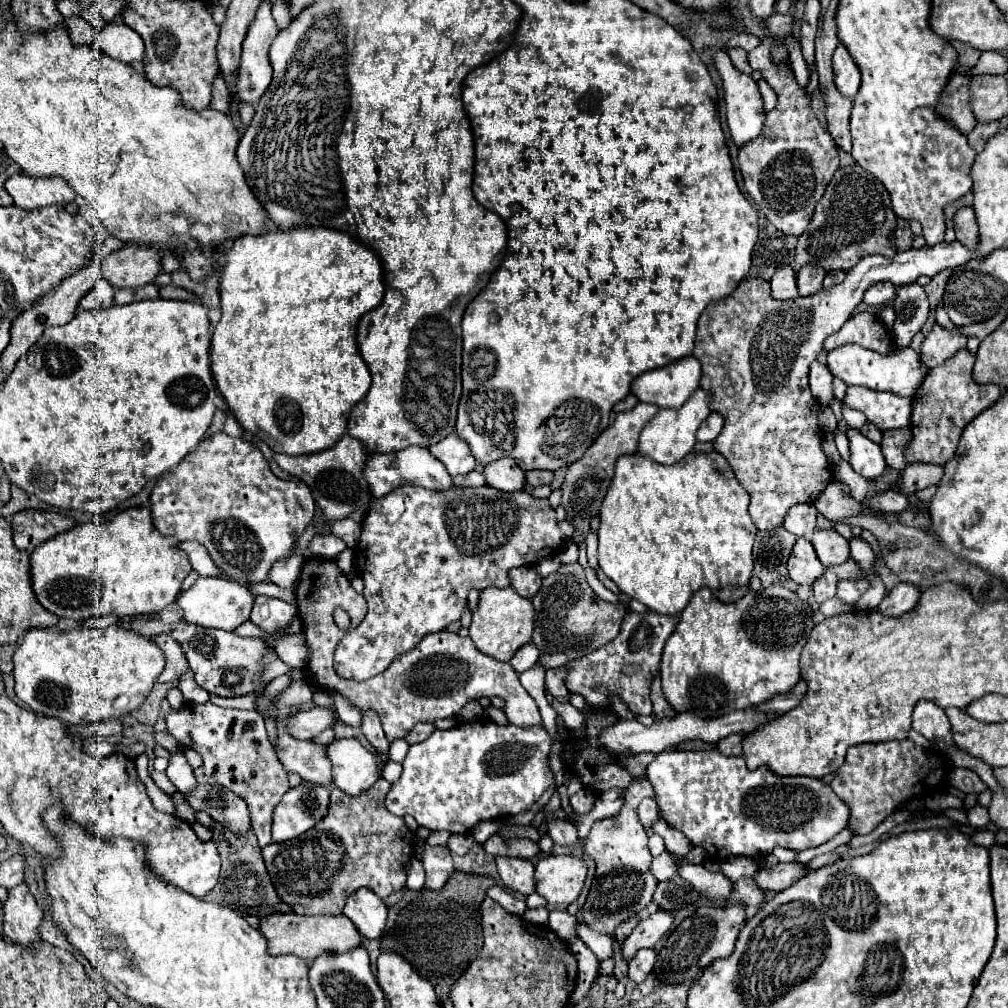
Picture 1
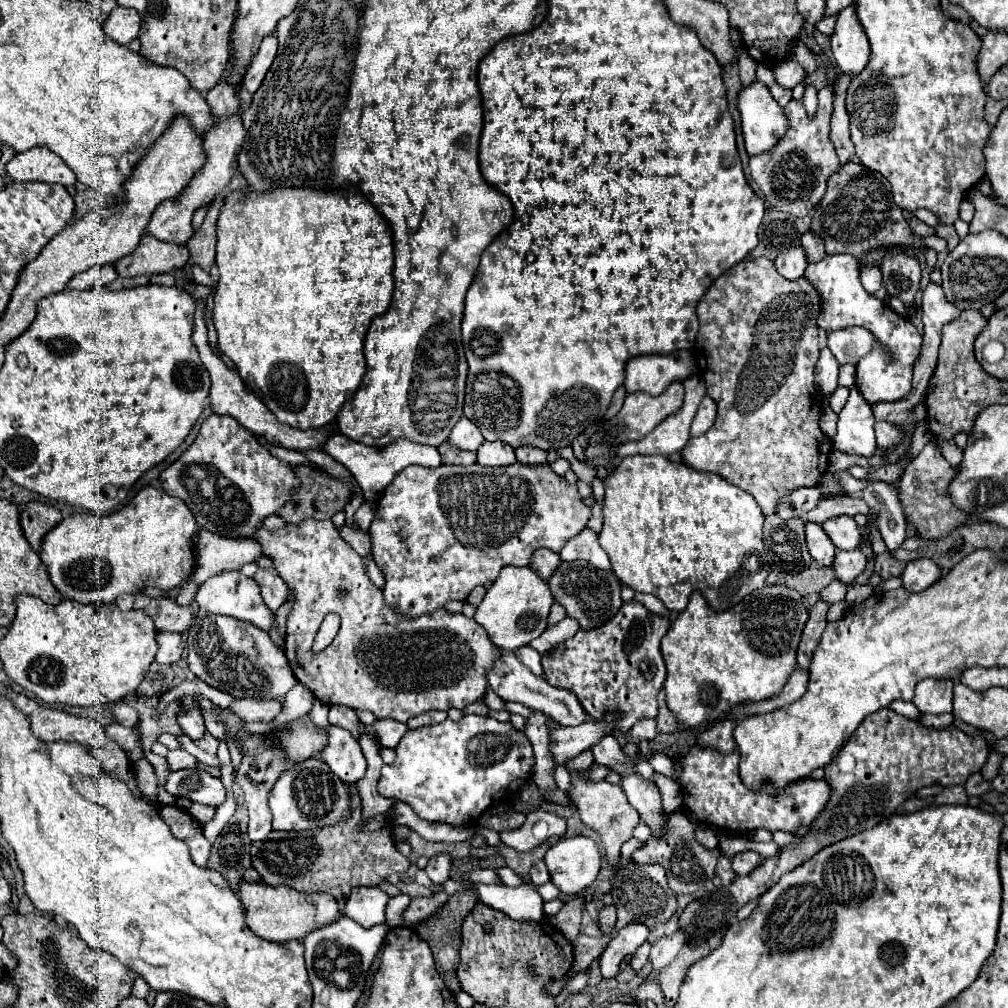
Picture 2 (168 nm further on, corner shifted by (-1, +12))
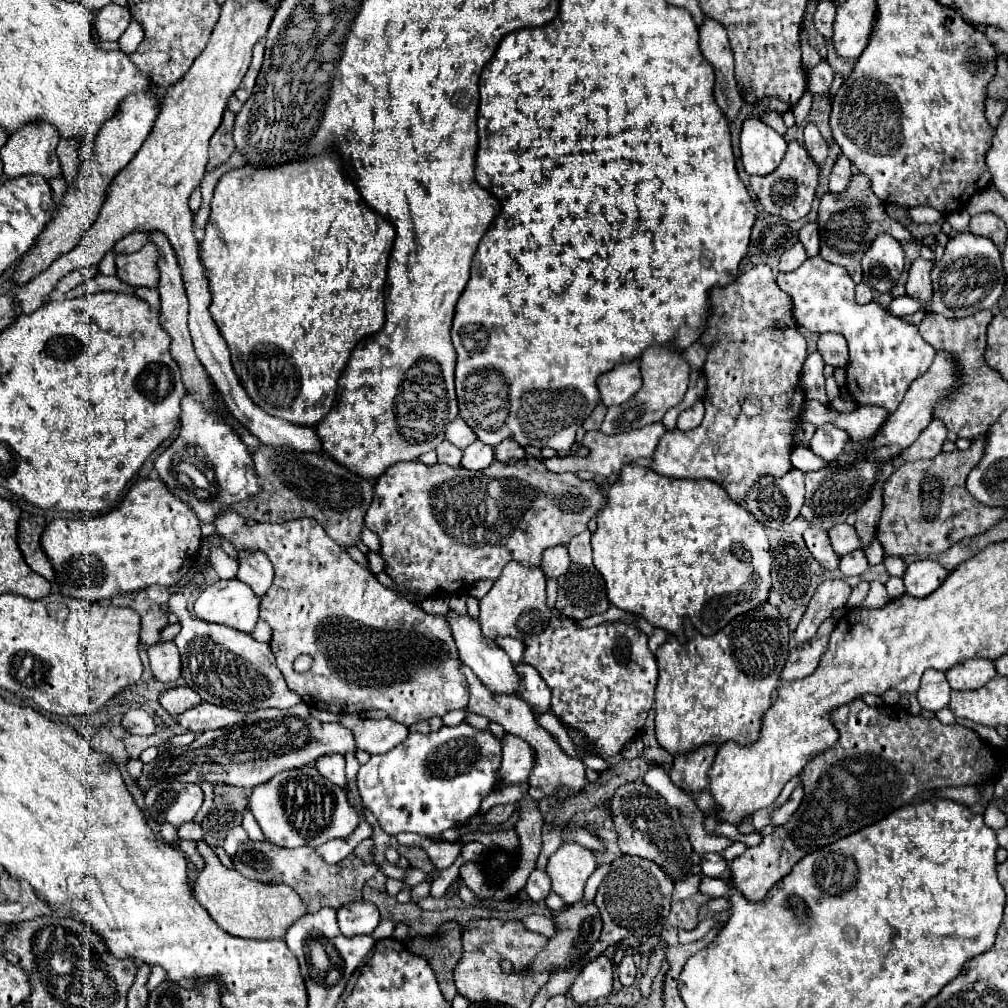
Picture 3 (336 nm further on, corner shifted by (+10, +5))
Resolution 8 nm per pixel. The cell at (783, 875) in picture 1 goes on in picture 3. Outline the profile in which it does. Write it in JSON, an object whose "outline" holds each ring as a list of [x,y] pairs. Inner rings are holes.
{"outline":[[[707,852],[705,856],[701,856],[701,872],[705,876],[713,876],[713,878],[719,878],[727,872],[729,864],[727,860],[723,860],[719,854],[715,852]]]}

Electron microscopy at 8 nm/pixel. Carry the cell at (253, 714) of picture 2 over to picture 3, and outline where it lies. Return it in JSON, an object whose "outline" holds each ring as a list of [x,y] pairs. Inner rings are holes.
{"outline":[[[201,700],[197,706],[185,710],[179,716],[179,724],[191,732],[207,732],[207,730],[215,730],[215,728],[225,728],[225,726],[233,726],[237,722],[243,722],[243,714],[237,710],[229,710],[229,708],[221,708],[215,704],[209,704],[205,700]]]}

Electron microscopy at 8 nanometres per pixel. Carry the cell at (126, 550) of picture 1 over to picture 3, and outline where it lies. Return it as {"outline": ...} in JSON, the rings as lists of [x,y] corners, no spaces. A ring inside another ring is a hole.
{"outline":[[[159,478],[137,480],[127,492],[125,500],[115,510],[103,516],[53,520],[47,524],[41,536],[43,550],[49,556],[57,576],[59,592],[63,596],[81,598],[89,602],[113,598],[121,592],[143,590],[151,584],[163,584],[169,588],[181,584],[181,580],[193,568],[193,558],[199,554],[201,540],[203,536],[201,536],[199,518],[195,516],[195,512],[187,504],[183,504],[175,494],[171,494],[169,488]]]}

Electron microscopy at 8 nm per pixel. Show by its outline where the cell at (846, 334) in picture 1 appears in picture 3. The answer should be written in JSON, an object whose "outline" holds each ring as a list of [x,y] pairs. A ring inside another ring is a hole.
{"outline":[[[813,256],[797,270],[789,274],[781,272],[777,284],[791,298],[791,310],[797,324],[809,332],[837,332],[845,336],[849,344],[845,388],[857,404],[875,404],[895,412],[909,384],[921,376],[935,358],[935,348],[921,338],[917,326],[889,314],[877,302],[859,306],[853,300],[855,282],[843,266]]]}

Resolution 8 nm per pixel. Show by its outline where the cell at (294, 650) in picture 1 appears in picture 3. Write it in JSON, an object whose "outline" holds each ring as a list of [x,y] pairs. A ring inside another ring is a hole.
{"outline":[[[219,580],[201,590],[195,614],[205,622],[225,624],[251,634],[259,620],[259,596],[239,580]]]}

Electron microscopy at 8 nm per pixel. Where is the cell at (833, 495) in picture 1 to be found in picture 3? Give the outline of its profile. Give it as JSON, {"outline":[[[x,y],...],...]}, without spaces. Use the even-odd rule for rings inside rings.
{"outline":[[[933,420],[929,424],[929,428],[917,438],[915,444],[911,444],[911,448],[907,448],[903,452],[903,456],[895,458],[895,468],[905,464],[905,462],[913,462],[913,460],[921,460],[921,458],[935,458],[941,452],[941,446],[947,438],[947,428],[941,420]]]}

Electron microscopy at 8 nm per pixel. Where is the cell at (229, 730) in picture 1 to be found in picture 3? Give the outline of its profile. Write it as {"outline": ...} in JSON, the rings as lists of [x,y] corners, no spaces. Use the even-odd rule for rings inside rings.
{"outline":[[[237,826],[237,828],[231,828],[229,832],[227,832],[227,836],[225,836],[225,842],[223,842],[223,848],[225,848],[225,852],[229,854],[229,856],[233,856],[235,852],[237,852],[237,848],[243,844],[243,842],[247,842],[247,832],[245,832],[245,828],[243,826]]]}

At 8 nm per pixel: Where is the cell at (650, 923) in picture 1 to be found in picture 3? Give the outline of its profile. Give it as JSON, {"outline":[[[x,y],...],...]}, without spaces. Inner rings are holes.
{"outline":[[[599,956],[581,968],[579,976],[569,988],[569,996],[575,1000],[575,1004],[583,1006],[591,998],[603,998],[611,994],[613,976],[609,966],[611,966],[611,960],[605,956]]]}

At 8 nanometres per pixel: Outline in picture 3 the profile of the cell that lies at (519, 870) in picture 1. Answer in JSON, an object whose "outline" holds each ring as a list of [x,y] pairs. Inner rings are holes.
{"outline":[[[533,870],[531,876],[529,876],[529,880],[527,880],[525,892],[535,902],[545,900],[551,894],[551,878],[543,870]]]}

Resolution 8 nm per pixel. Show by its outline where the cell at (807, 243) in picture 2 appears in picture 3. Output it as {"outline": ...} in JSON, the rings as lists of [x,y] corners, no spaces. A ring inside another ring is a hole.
{"outline":[[[809,222],[799,230],[799,242],[805,246],[809,258],[819,254],[819,228],[817,228],[817,222]]]}

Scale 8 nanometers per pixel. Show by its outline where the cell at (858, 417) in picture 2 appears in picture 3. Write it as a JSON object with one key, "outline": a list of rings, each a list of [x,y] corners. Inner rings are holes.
{"outline":[[[823,424],[815,430],[815,434],[809,442],[809,450],[815,456],[823,458],[825,462],[831,462],[843,452],[847,442],[849,442],[849,434],[845,430],[833,426],[833,424]]]}

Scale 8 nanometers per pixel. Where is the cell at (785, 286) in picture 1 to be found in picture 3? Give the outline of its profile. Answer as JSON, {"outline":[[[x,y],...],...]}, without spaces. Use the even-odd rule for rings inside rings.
{"outline":[[[795,244],[791,250],[787,250],[783,256],[781,256],[781,262],[779,262],[779,270],[781,272],[791,272],[795,268],[799,268],[803,264],[803,260],[807,260],[807,252],[803,248],[803,244]]]}

